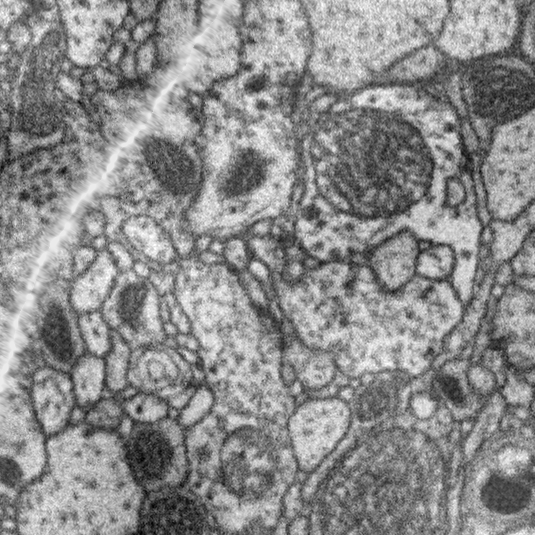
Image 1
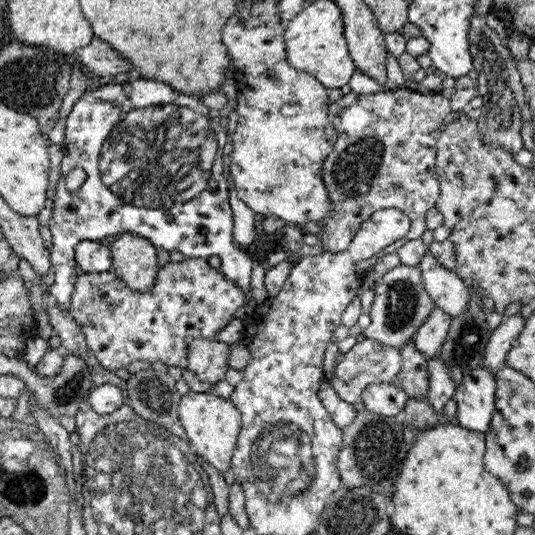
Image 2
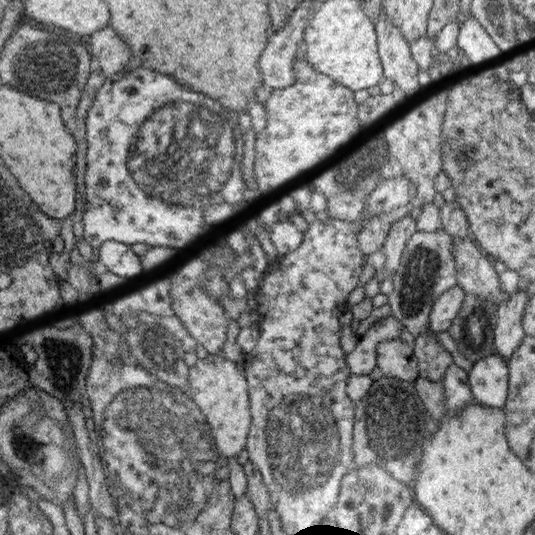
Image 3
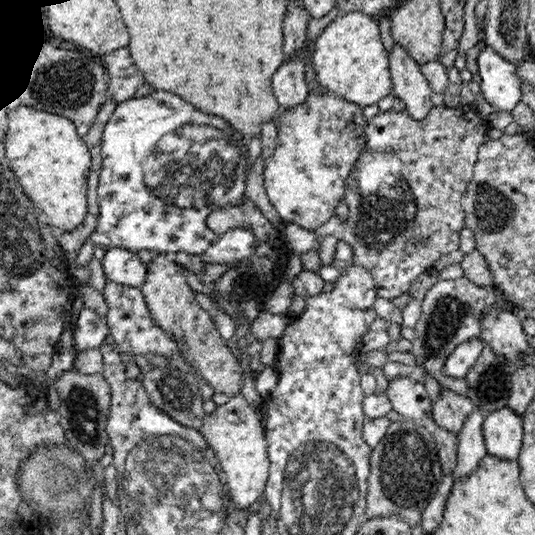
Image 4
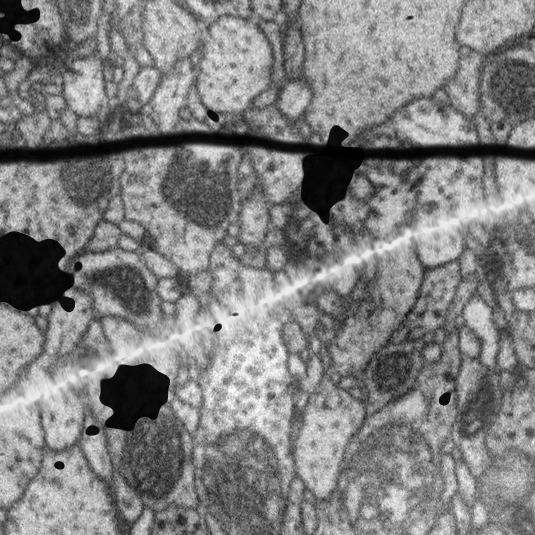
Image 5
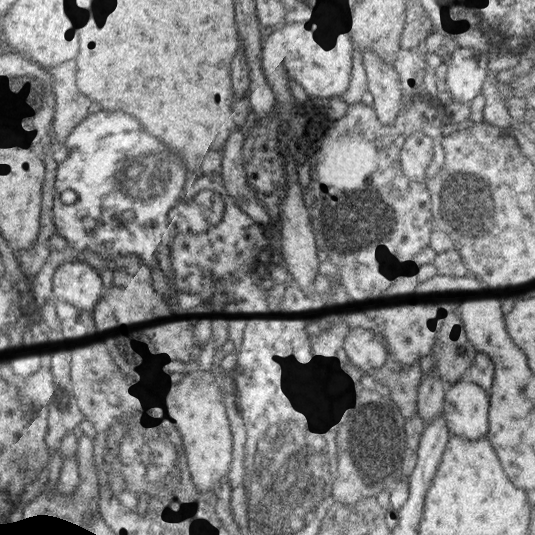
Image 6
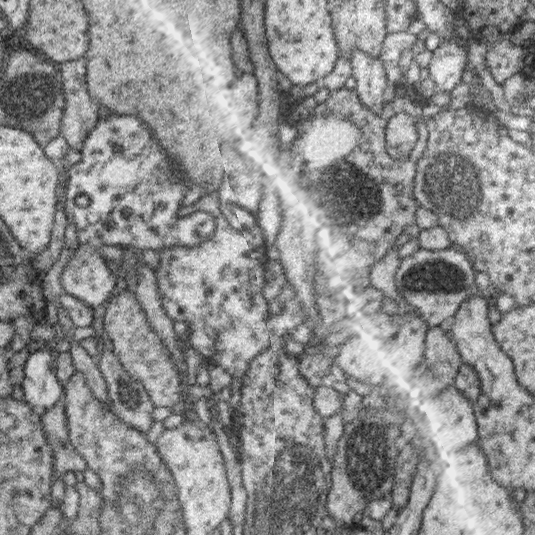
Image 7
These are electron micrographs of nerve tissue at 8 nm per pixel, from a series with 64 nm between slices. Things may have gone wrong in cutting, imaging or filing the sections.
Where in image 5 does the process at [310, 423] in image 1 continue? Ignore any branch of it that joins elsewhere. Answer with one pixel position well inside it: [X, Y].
[331, 419]

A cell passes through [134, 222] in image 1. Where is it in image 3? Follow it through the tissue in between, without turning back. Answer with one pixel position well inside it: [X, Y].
[300, 441]

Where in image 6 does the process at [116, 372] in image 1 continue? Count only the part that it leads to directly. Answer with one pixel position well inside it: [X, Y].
[431, 392]

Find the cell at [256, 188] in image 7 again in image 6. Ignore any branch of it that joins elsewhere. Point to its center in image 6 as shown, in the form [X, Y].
[233, 170]

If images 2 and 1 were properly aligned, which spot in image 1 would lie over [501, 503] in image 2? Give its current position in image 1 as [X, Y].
[29, 510]

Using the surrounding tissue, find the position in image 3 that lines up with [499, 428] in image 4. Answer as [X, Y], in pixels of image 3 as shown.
[482, 382]

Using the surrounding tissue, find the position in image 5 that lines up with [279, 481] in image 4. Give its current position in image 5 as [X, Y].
[282, 466]

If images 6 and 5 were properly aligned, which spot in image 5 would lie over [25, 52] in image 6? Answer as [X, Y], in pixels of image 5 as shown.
[512, 36]

